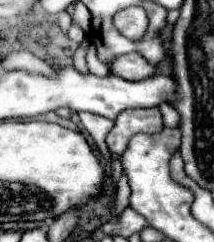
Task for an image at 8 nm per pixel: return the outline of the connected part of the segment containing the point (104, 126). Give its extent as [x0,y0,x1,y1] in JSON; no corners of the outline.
[78,111,114,161]

